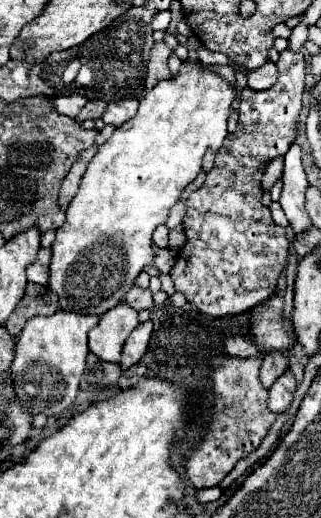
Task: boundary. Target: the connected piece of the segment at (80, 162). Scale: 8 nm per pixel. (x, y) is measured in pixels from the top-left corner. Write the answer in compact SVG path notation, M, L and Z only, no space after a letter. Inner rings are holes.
M91 146L89 150L85 150L85 152L75 160L73 168L69 170L69 174L65 176L63 186L61 186L61 192L59 192L59 196L61 196L61 198L59 198L59 206L61 206L63 210L69 206L69 202L71 202L73 196L77 194L79 184L81 184L81 178L83 178L83 174L85 174L85 168L87 168L89 160L95 156L97 148L99 148L99 146Z

